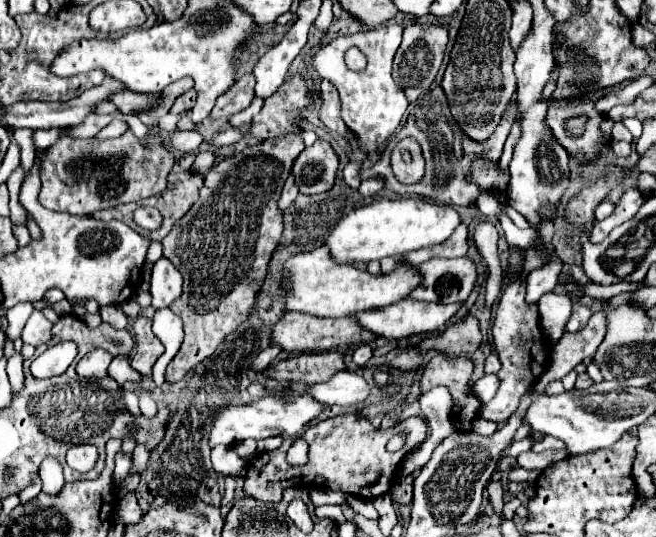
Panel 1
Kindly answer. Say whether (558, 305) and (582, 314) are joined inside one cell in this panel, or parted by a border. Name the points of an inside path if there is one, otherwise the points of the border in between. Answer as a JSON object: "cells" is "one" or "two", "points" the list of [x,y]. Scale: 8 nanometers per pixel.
{"cells":"two","points":[[566,332],[565,329],[567,323],[569,323],[569,319],[571,319],[572,317],[573,303],[576,300]]}

